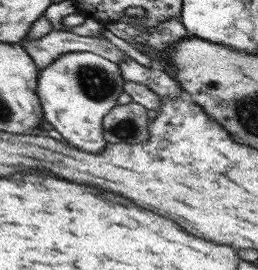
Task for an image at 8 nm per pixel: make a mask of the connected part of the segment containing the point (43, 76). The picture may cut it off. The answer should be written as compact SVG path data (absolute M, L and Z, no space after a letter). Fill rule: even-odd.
M63 53L39 71L37 96L43 117L51 124L53 134L73 147L87 153L103 153L108 141L103 137L103 117L116 107L117 97L123 93L124 77L119 65L97 53Z

